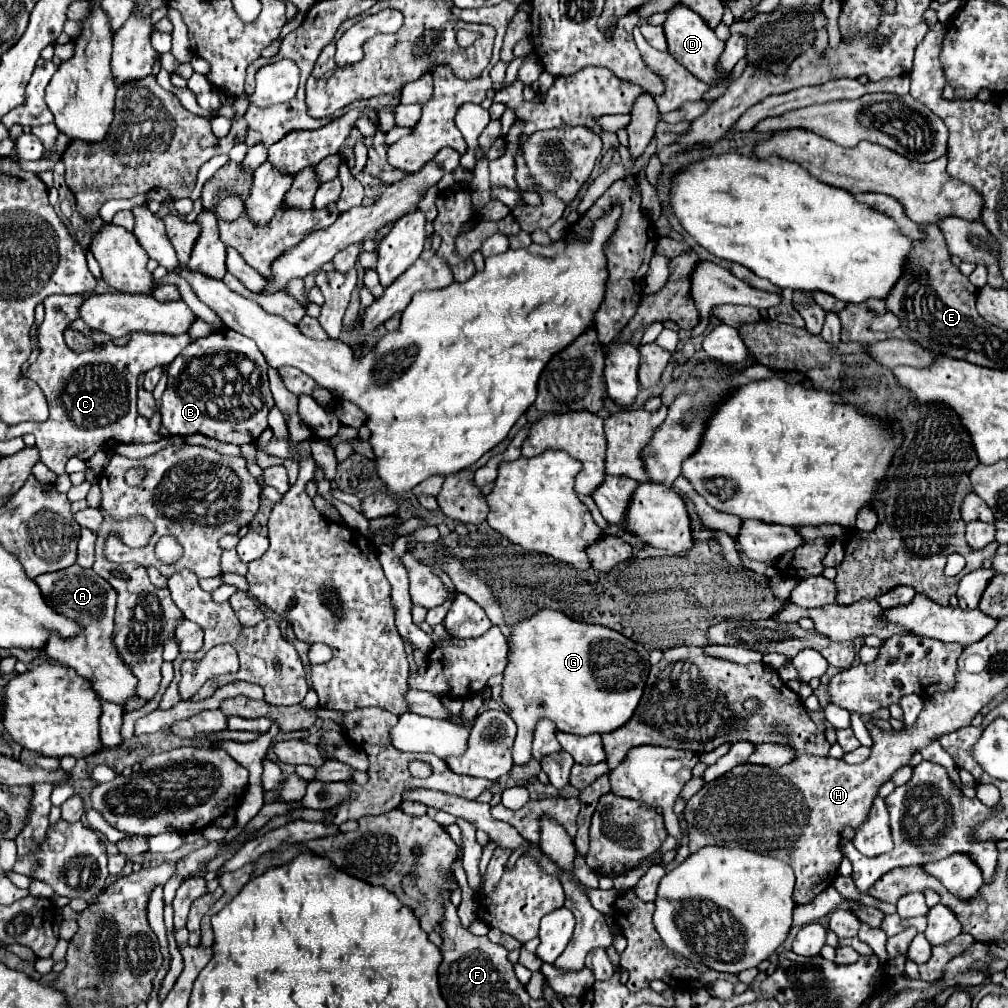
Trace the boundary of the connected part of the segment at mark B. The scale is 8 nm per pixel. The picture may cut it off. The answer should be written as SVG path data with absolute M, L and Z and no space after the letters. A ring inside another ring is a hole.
M229 329L199 341L201 345L193 343L193 353L177 355L169 367L169 383L161 397L163 425L173 435L201 433L205 437L235 445L255 443L257 437L265 431L267 413L273 407L265 357L251 339ZM217 355L241 355L241 361L249 359L253 363L253 373L247 375L247 379L241 375L241 381L233 381L231 371L235 369L219 363Z

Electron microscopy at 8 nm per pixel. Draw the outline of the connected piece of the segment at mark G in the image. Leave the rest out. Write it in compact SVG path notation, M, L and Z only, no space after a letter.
M541 609L511 627L513 645L503 679L503 703L509 705L517 725L513 763L531 761L531 741L537 715L555 721L559 731L573 735L611 733L623 727L639 699L649 675L649 651L621 633L577 623L559 611Z

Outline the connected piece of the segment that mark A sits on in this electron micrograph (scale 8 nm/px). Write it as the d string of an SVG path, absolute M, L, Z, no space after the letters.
M71 565L65 571L39 575L35 583L41 587L43 597L51 603L53 609L77 619L83 629L81 635L73 639L57 639L57 635L53 635L53 639L49 639L47 655L61 665L73 667L83 679L93 685L101 701L125 707L131 697L137 697L137 677L123 663L113 643L113 615L117 603L117 593L113 591L113 587L93 569L83 569L77 565Z

